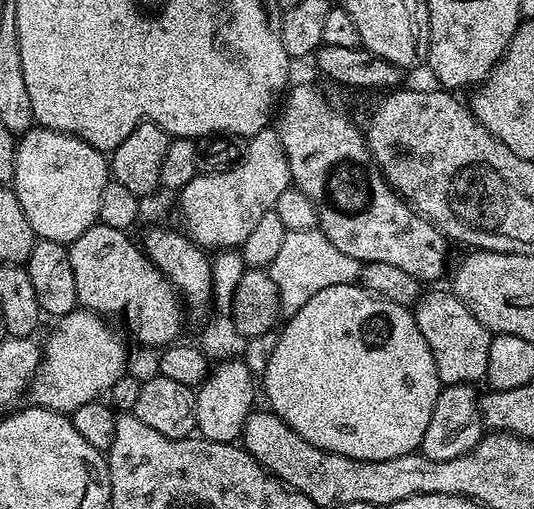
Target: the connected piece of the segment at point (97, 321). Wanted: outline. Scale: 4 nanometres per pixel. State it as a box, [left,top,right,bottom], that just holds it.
[30,309,128,413]

